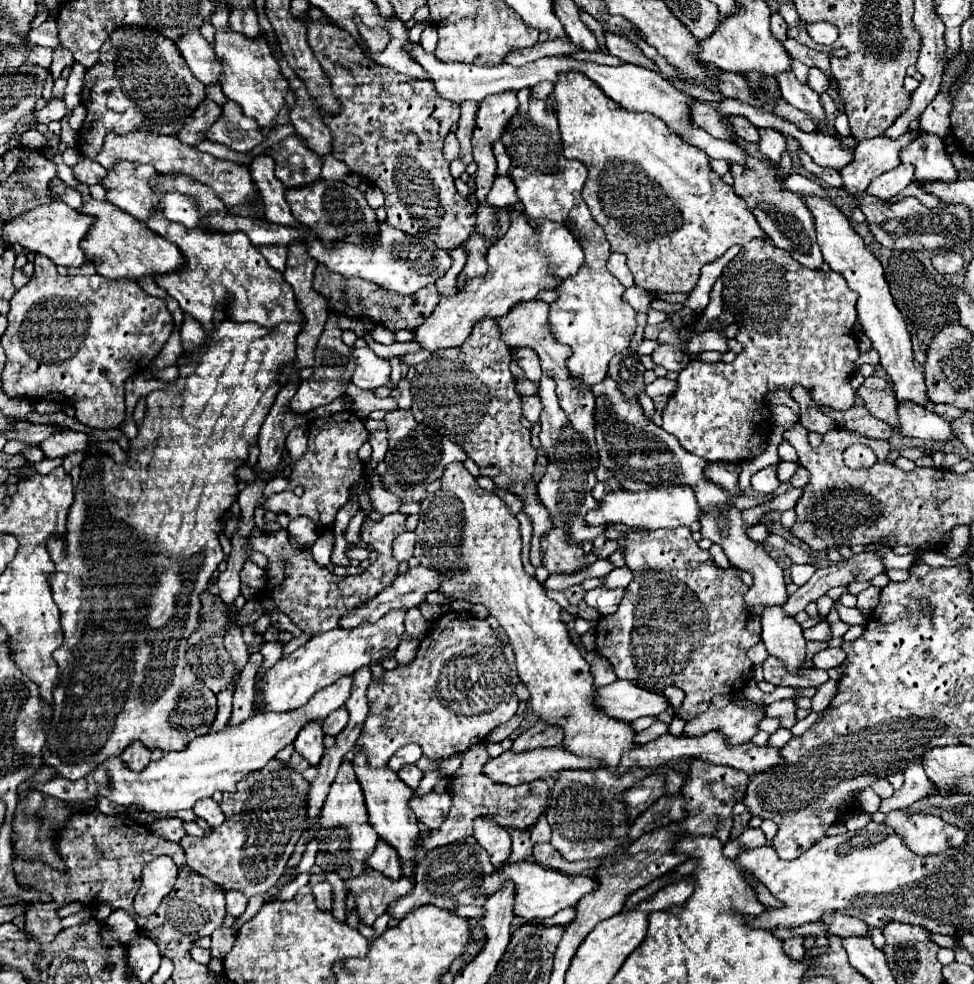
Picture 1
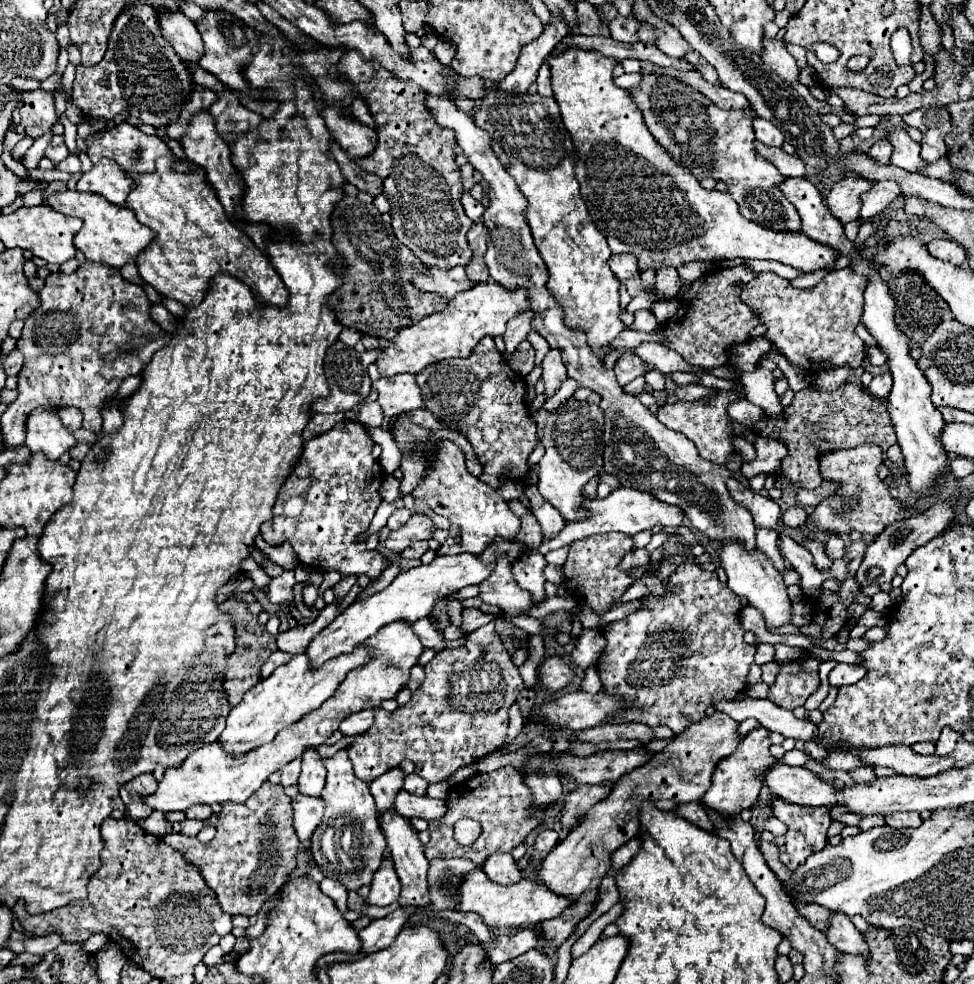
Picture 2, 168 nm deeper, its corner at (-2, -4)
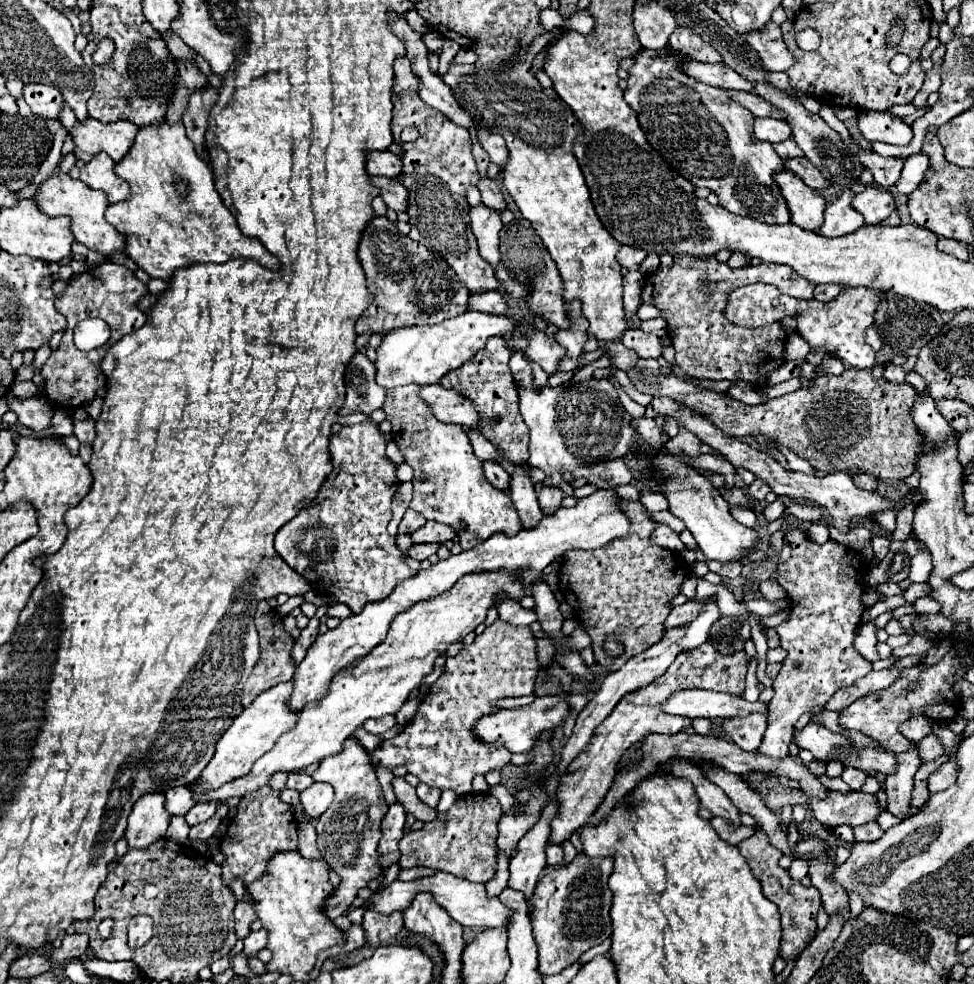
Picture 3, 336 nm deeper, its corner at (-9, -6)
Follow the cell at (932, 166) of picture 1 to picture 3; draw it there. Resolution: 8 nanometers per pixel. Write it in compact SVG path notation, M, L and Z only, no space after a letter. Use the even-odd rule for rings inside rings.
M867 112L859 116L859 130L869 142L887 142L897 146L907 146L913 138L911 126L901 122L901 118L887 112Z

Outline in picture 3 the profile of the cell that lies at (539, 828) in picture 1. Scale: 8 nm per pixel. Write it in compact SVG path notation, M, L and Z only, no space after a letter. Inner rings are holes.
M547 844L547 848L545 848L545 852L547 852L547 864L551 864L551 866L555 866L555 864L561 864L561 860L563 860L563 848L559 846L559 844Z

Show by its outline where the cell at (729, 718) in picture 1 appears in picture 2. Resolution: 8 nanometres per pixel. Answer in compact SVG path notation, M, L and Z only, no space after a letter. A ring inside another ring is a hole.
M714 712L712 716L706 716L700 722L688 726L682 734L674 736L674 740L662 752L658 752L658 756L652 756L640 768L624 774L612 786L608 798L600 800L592 810L588 810L582 824L544 858L538 880L554 894L566 896L570 900L570 906L560 916L538 924L540 936L554 950L558 950L574 934L576 926L592 914L598 902L600 882L612 866L612 854L638 834L640 822L636 814L636 804L642 800L658 802L666 798L674 802L700 800L710 788L710 778L716 764L722 758L730 756L740 744L740 740L736 740L736 728L738 722L730 716L724 716L722 712Z

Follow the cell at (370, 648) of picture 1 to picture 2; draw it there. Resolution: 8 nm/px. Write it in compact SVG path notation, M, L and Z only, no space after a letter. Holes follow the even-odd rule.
M364 644L354 648L354 652L350 652L350 654L328 660L318 670L310 668L306 654L296 654L288 664L278 666L270 678L266 678L260 684L256 684L254 688L250 688L246 692L246 696L242 698L242 702L230 710L226 728L220 734L218 742L232 756L246 754L246 752L258 748L260 744L272 742L274 736L282 728L298 722L304 714L322 706L336 692L340 680L344 680L344 676L352 668L358 668L364 662L368 662L368 650L364 648Z

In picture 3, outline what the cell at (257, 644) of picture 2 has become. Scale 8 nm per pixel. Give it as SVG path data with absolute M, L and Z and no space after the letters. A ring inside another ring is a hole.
M261 600L257 604L257 614L255 614L255 628L259 632L259 644L261 644L261 656L259 656L259 662L255 664L255 670L251 672L251 676L247 678L245 686L243 686L243 692L241 692L241 702L243 706L249 706L255 696L279 682L287 682L293 678L295 674L295 666L293 666L293 660L291 660L291 648L293 648L293 638L283 632L283 622L281 622L281 616L275 614L277 610L271 608L265 600Z

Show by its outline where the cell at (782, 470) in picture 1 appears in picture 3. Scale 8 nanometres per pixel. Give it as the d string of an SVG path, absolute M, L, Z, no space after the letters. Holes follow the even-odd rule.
M777 496L775 502L767 504L767 508L765 508L765 520L767 520L767 522L777 520L777 518L783 514L783 510L785 510L785 500L783 500L781 496Z

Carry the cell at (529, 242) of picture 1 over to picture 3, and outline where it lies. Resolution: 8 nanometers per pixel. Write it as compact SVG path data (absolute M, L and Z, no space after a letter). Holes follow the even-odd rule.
M467 310L461 316L443 320L435 326L411 326L391 330L383 336L377 348L377 384L383 388L397 388L407 384L437 384L449 370L459 368L463 362L475 356L491 336L513 332L517 322L511 316L483 314Z

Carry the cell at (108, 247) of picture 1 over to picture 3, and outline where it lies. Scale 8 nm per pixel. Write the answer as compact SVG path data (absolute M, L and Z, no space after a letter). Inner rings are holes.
M57 168L53 170L51 178L41 182L37 196L35 196L37 206L47 214L47 216L69 216L71 218L71 230L75 234L75 240L85 244L89 250L95 250L109 258L113 252L123 252L127 238L125 234L117 232L107 220L105 220L105 210L107 210L107 196L99 190L91 190L87 184L81 180L73 180L69 174L59 172Z

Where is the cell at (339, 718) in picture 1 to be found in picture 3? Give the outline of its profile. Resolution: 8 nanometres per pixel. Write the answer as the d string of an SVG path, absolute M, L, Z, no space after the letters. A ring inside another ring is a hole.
M383 716L383 718L379 718L379 720L365 722L365 724L363 724L363 730L367 730L367 732L379 736L379 734L387 732L387 730L393 728L393 726L395 726L395 716Z

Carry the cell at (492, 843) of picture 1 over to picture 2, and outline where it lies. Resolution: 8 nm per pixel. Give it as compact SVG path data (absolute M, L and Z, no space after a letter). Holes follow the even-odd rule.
M496 854L496 856L488 858L482 870L486 872L486 876L488 876L492 882L504 884L504 886L516 884L516 882L522 878L522 874L520 874L520 870L516 868L514 858L512 858L510 854Z

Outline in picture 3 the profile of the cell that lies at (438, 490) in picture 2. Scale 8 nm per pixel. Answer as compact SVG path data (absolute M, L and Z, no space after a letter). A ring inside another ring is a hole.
M409 384L387 390L383 410L391 422L393 442L403 450L405 462L415 472L409 508L423 514L425 520L453 526L463 550L471 550L495 532L515 536L521 530L519 514L515 506L511 506L511 496L495 490L495 486L485 480L481 460L475 456L465 430L459 424L439 422L419 398L419 386Z

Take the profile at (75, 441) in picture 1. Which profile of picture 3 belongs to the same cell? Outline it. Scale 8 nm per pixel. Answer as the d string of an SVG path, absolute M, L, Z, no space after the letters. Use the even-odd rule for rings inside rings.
M7 396L7 402L9 402L9 408L19 416L19 424L33 430L35 434L41 434L51 428L53 408L47 402L47 398L33 396L27 400L19 400L19 398Z

